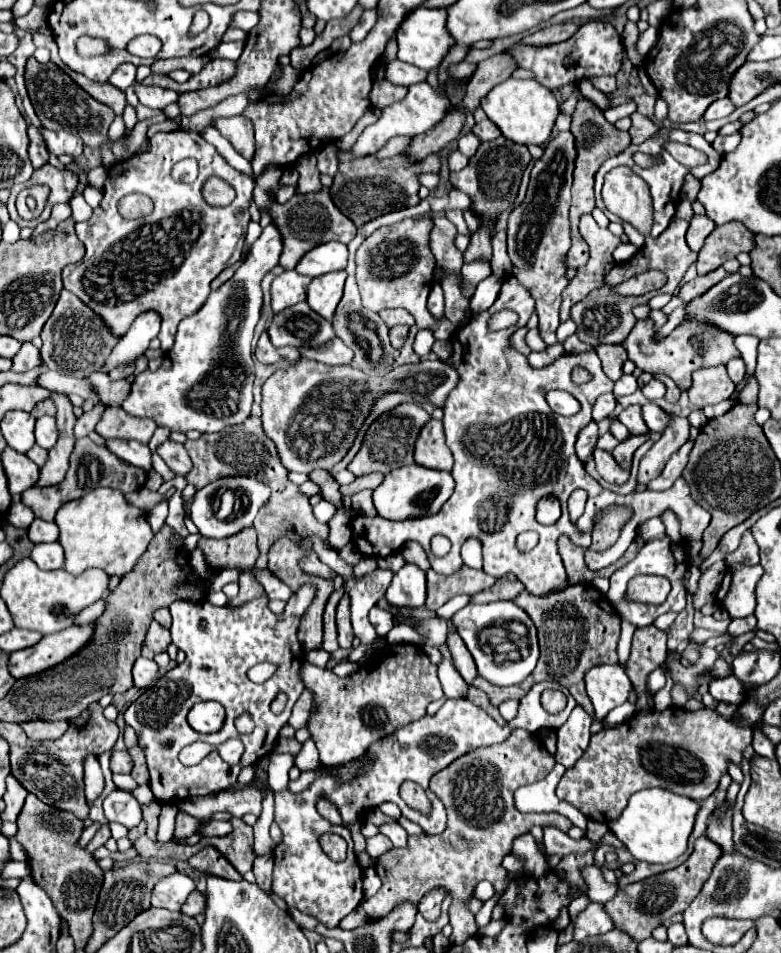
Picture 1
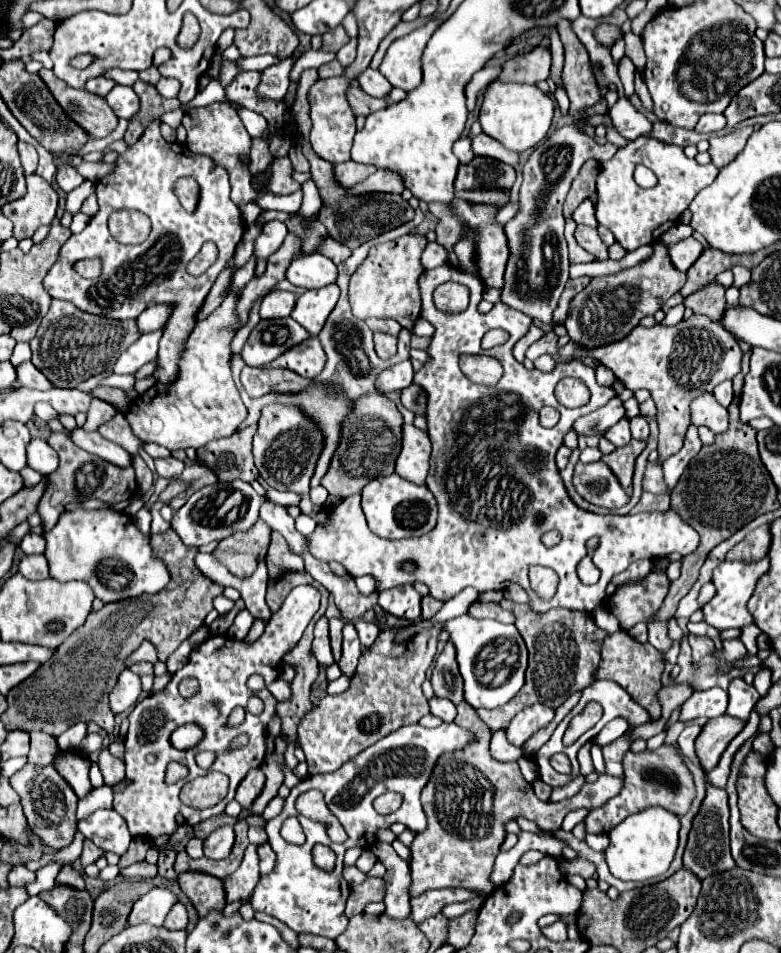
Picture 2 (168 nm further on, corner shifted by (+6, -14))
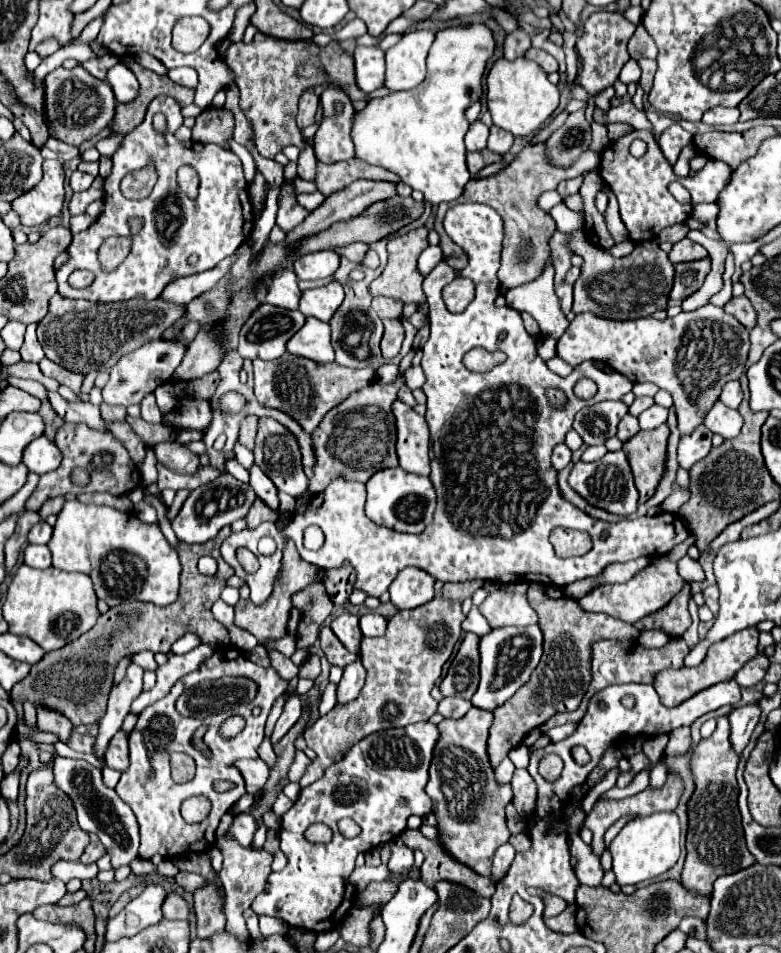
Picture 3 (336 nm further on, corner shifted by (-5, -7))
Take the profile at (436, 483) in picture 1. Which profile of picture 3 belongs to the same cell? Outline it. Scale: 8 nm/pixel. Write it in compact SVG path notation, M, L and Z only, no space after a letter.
M386 468L376 472L368 484L368 500L366 500L366 514L372 522L398 530L398 532L422 532L434 518L436 510L436 492L428 478L410 474L402 468Z

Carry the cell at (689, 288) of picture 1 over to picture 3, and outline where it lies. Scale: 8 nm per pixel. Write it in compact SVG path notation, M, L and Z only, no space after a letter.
M736 296L730 298L730 302L724 306L724 312L732 314L740 324L744 324L748 330L756 324L756 312L746 296Z

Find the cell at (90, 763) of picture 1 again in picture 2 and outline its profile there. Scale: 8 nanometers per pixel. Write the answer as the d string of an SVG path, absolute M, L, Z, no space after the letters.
M59 749L55 753L53 765L59 771L59 775L63 775L63 779L67 779L67 783L71 785L71 789L75 791L77 797L85 797L91 791L91 783L89 783L91 761L87 757L81 757L75 751Z

